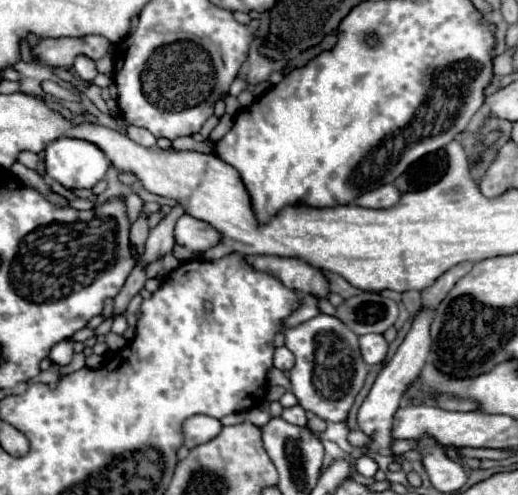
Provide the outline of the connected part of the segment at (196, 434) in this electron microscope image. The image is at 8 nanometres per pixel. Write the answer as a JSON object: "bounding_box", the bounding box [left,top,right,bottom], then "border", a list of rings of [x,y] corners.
{"bounding_box":[184,415,222,449],"border":[[[194,415],[184,423],[184,445],[188,449],[208,443],[210,439],[214,439],[214,435],[218,435],[218,431],[222,431],[222,423],[214,417],[208,415]]]}

